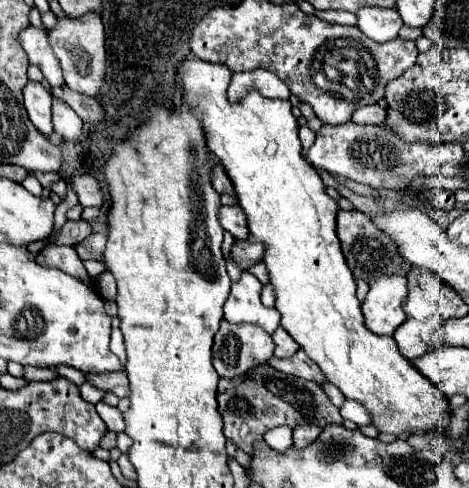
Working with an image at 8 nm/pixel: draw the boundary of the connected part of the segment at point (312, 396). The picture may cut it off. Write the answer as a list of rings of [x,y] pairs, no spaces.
[[[260,364],[246,376],[238,376],[234,380],[218,382],[218,412],[224,420],[224,434],[230,442],[236,444],[238,450],[252,456],[254,442],[262,442],[264,434],[276,426],[296,428],[302,422],[308,424],[342,424],[340,410],[330,404],[326,392],[314,382],[280,374],[270,364]]]

